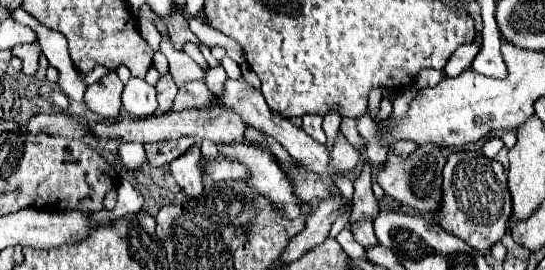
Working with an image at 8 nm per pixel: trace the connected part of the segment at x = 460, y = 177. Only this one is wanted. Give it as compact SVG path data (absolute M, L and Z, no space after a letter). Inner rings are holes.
M482 151L452 153L444 165L444 203L434 223L466 241L470 247L486 251L506 233L510 215L512 197L508 193L504 167L496 159L488 159Z

